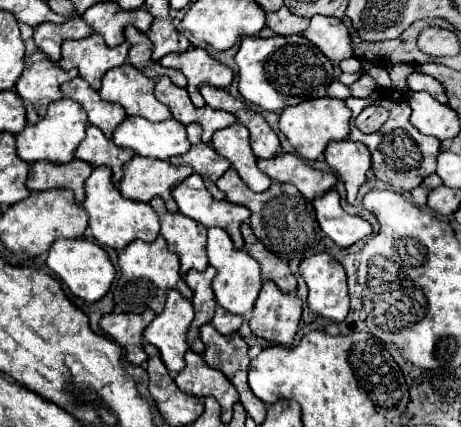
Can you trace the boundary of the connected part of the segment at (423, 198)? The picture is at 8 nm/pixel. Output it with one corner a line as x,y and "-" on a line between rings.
433,173
433,175
429,175
429,177
425,177
415,189
411,189
411,197
413,197
413,201
415,201
415,205
419,205
419,207
425,207
425,203
427,203
427,195
429,195
429,191
433,189
433,187
437,187
437,185
441,185
441,179

